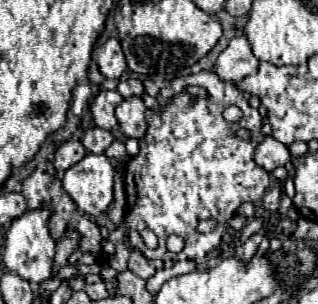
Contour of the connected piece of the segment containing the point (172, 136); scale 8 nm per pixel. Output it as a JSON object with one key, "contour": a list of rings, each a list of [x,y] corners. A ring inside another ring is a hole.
{"contour":[[[214,72],[176,78],[168,88],[160,90],[158,102],[166,104],[166,110],[162,114],[152,110],[146,112],[148,132],[140,140],[140,152],[130,158],[124,168],[124,188],[128,200],[126,222],[130,226],[128,238],[132,246],[150,260],[192,258],[200,266],[206,266],[208,254],[220,246],[226,220],[234,216],[242,202],[260,202],[270,184],[268,172],[258,168],[252,160],[254,146],[258,146],[264,138],[260,134],[262,118],[258,110],[248,106],[242,92],[232,82],[222,82]],[[192,84],[206,88],[210,98],[200,100],[190,96],[186,88]],[[234,104],[242,110],[242,118],[238,122],[226,122],[222,114]],[[240,128],[250,130],[250,140],[234,136]],[[206,218],[214,218],[218,224],[210,234],[198,234],[196,226]],[[144,228],[150,228],[158,236],[156,250],[144,246],[140,236],[140,230]],[[170,234],[184,236],[186,246],[180,254],[166,250],[166,238]]]}

